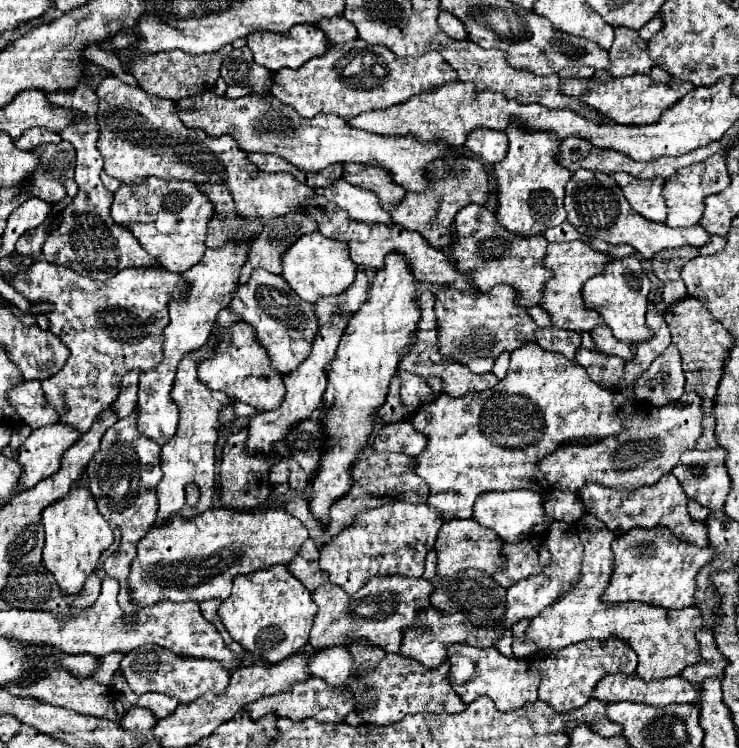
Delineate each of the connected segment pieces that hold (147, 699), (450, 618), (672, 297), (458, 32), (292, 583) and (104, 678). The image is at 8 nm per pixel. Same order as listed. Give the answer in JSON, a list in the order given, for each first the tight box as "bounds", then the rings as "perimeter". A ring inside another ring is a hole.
[{"bounds":[138,694,180,720],"perimeter":[[[142,694],[138,698],[138,706],[148,708],[160,720],[160,718],[170,716],[180,706],[180,702],[172,696],[166,696],[166,694]]]},{"bounds":[400,606,502,668],"perimeter":[[[428,606],[428,608],[418,612],[416,622],[412,626],[406,626],[402,630],[400,656],[416,660],[424,668],[438,668],[442,662],[446,662],[446,648],[450,644],[460,642],[460,644],[468,644],[468,646],[488,648],[488,646],[494,646],[494,642],[500,636],[502,636],[502,630],[500,630],[498,624],[492,626],[492,628],[476,628],[476,626],[468,624],[468,620],[464,620],[464,616],[460,616],[460,614],[442,614],[434,606]]]},{"bounds":[662,280,686,306],"perimeter":[[[668,280],[668,282],[664,282],[664,292],[662,292],[662,296],[664,296],[666,306],[676,304],[676,300],[682,300],[682,298],[686,296],[686,286],[684,286],[684,282],[682,282],[682,280]]]},{"bounds":[438,12,466,40],"perimeter":[[[440,12],[438,16],[438,24],[442,28],[442,32],[452,38],[452,40],[464,40],[466,32],[464,32],[464,24],[460,24],[460,20],[456,20],[456,16],[452,16],[450,12]]]},{"bounds":[218,564,318,664],"perimeter":[[[280,564],[250,576],[238,576],[230,598],[226,598],[218,608],[218,616],[230,636],[244,650],[256,652],[272,664],[286,660],[308,644],[316,612],[318,608],[312,602],[310,592],[288,572],[286,566]]]},{"bounds":[92,652,122,686],"perimeter":[[[112,652],[104,658],[100,658],[98,662],[98,668],[96,672],[92,674],[92,678],[98,682],[98,684],[104,684],[104,686],[110,686],[112,682],[112,676],[118,672],[118,666],[120,666],[120,660],[122,660],[122,652]]]}]

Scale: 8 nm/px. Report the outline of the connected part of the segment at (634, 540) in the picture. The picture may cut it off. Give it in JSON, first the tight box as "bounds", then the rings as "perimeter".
{"bounds":[602,528,712,608],"perimeter":[[[632,528],[626,534],[620,534],[614,542],[612,542],[612,552],[614,552],[614,562],[612,562],[612,578],[608,588],[602,594],[602,600],[606,604],[622,604],[622,602],[644,602],[644,604],[652,604],[652,606],[660,606],[660,608],[688,608],[694,606],[694,592],[696,592],[696,574],[700,572],[702,566],[706,566],[712,560],[712,548],[710,546],[694,546],[688,544],[684,540],[678,540],[676,536],[672,536],[672,532],[668,532],[668,528],[652,528],[652,530],[644,530],[644,528]]]}

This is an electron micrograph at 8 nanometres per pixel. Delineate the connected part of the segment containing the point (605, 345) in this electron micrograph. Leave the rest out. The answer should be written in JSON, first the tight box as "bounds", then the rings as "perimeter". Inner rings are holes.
{"bounds":[592,322,634,360],"perimeter":[[[602,322],[598,328],[596,328],[596,332],[592,334],[592,340],[596,342],[596,346],[602,350],[602,352],[606,352],[606,354],[610,354],[610,356],[618,356],[618,358],[622,358],[622,360],[634,360],[634,352],[632,352],[632,348],[630,350],[624,350],[626,346],[624,346],[624,342],[622,340],[618,340],[618,338],[614,338],[614,334],[612,334],[612,330]]]}

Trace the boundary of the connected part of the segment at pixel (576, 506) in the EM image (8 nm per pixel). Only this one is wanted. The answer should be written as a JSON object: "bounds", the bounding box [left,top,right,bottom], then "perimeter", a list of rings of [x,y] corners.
{"bounds":[542,490,584,522],"perimeter":[[[552,490],[542,498],[546,516],[551,520],[566,520],[566,522],[578,522],[584,514],[584,504],[578,498],[578,494],[566,494],[560,490]]]}

